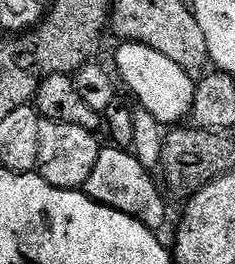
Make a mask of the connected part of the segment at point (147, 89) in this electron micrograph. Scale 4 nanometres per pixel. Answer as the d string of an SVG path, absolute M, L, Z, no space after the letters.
M125 42L120 47L117 52L117 68L115 67L120 83L125 83L137 95L136 103L155 114L162 126L180 125L188 117L193 105L194 77L185 72L183 66L175 66L171 58L159 54L159 50L151 50L151 46Z

